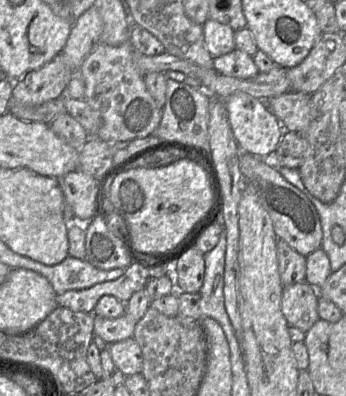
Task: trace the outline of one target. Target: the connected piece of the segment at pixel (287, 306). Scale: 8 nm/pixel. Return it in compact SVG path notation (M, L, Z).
M306 282L284 286L281 311L288 325L306 333L320 319L318 299L317 289Z

